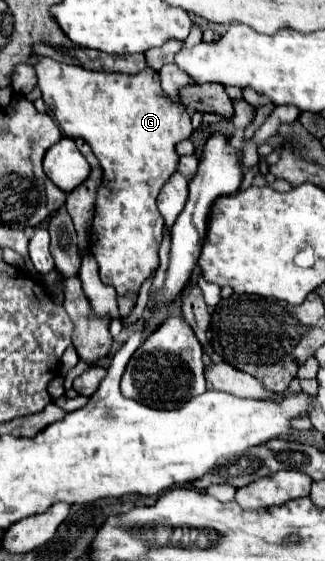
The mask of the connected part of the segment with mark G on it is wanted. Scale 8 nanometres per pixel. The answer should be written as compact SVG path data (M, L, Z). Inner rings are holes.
M40 55L34 69L38 75L42 99L56 117L62 133L70 139L84 139L92 147L104 171L90 231L90 251L98 261L100 279L106 285L114 285L120 295L124 295L126 291L138 291L144 279L158 267L158 247L162 241L164 219L156 209L156 197L164 183L176 171L176 143L192 135L190 115L164 95L158 73L150 67L138 75L96 73Z

